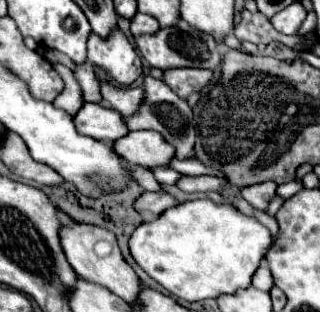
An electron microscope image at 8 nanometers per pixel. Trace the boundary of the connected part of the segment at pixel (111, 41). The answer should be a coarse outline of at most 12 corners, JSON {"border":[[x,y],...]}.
{"border":[[119,26],[89,34],[87,60],[129,86],[143,74],[141,56]]}

